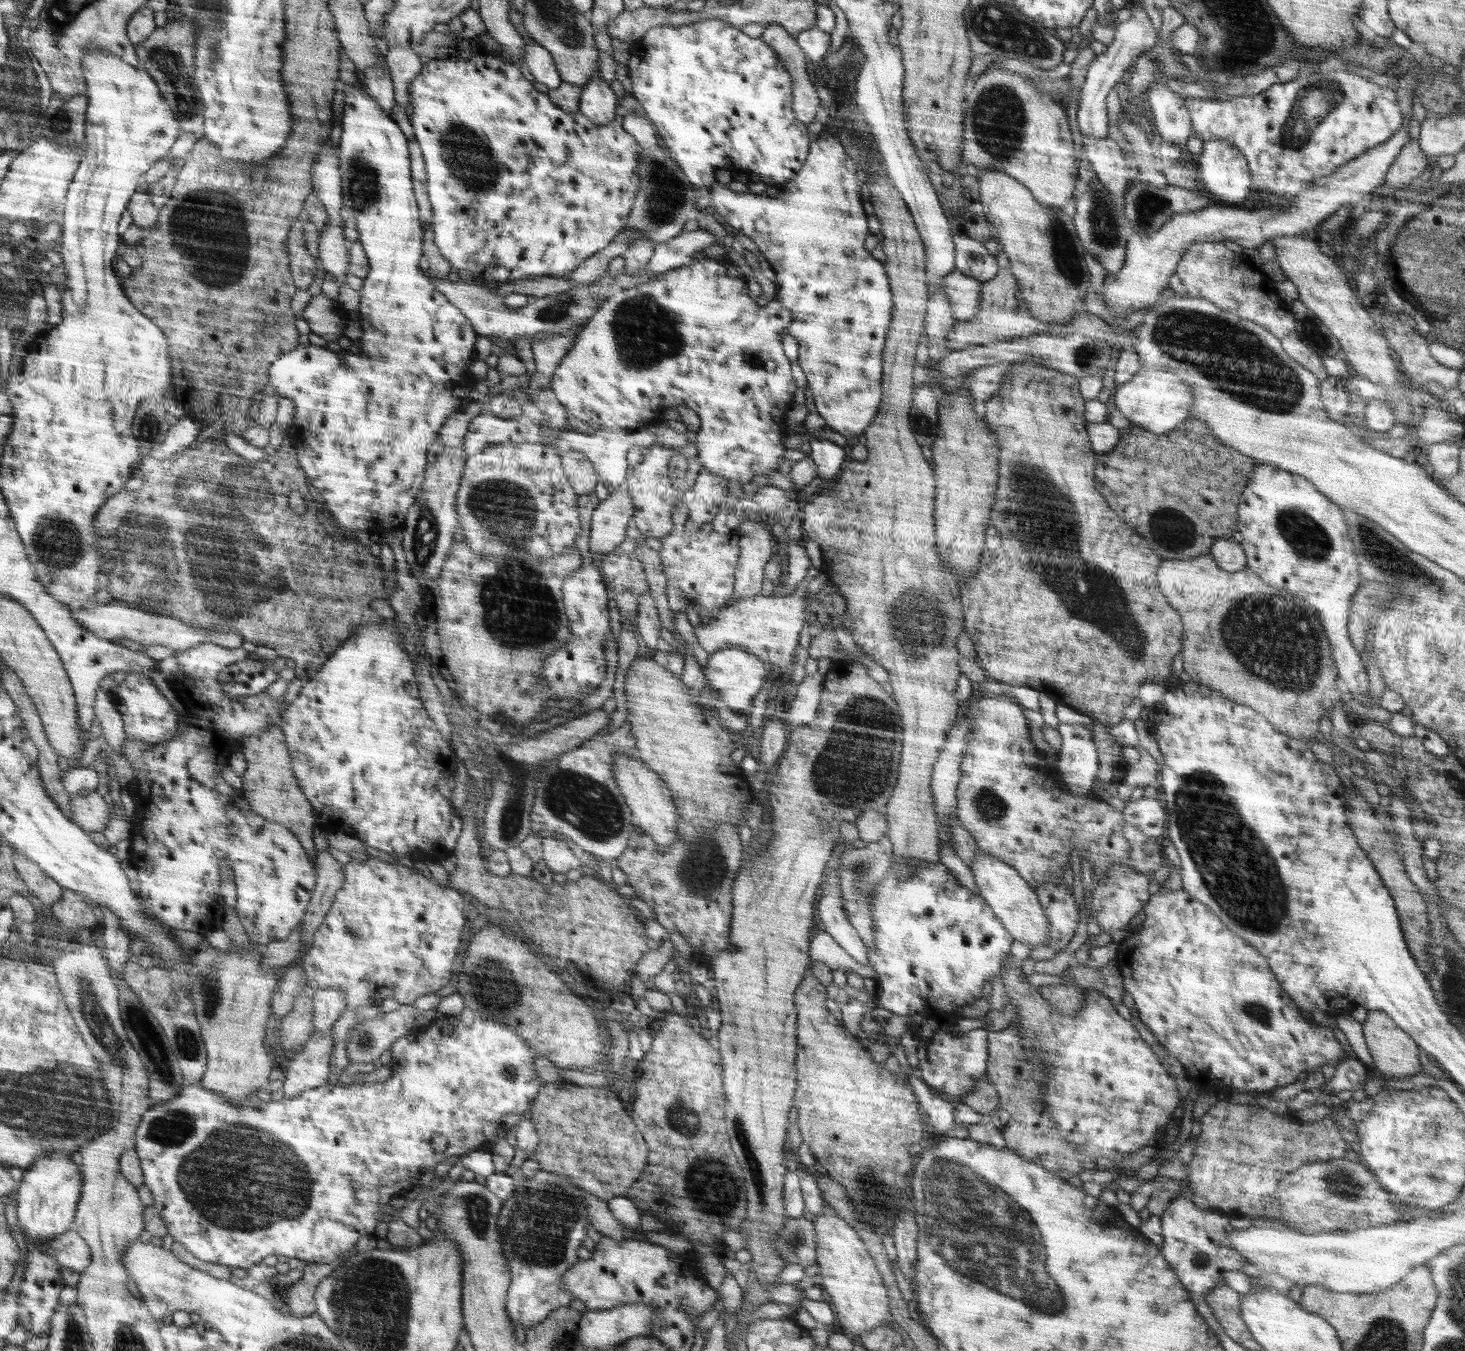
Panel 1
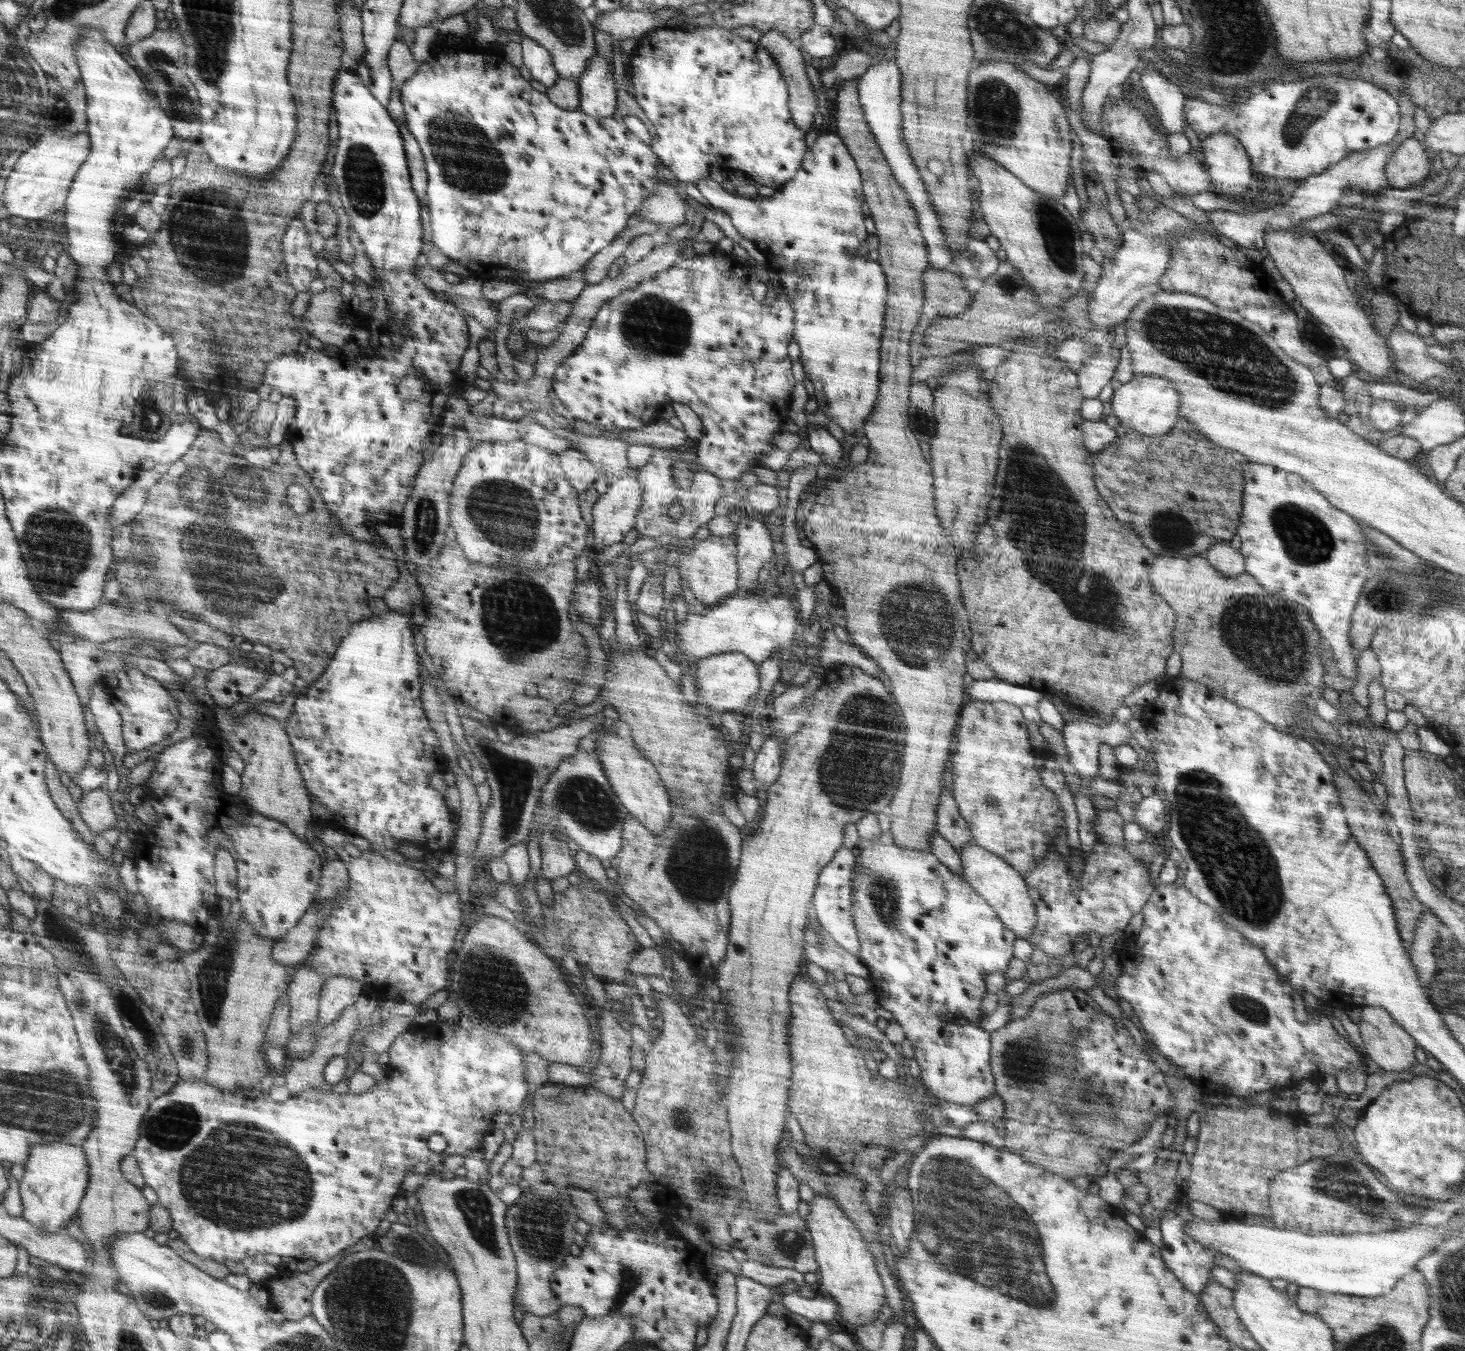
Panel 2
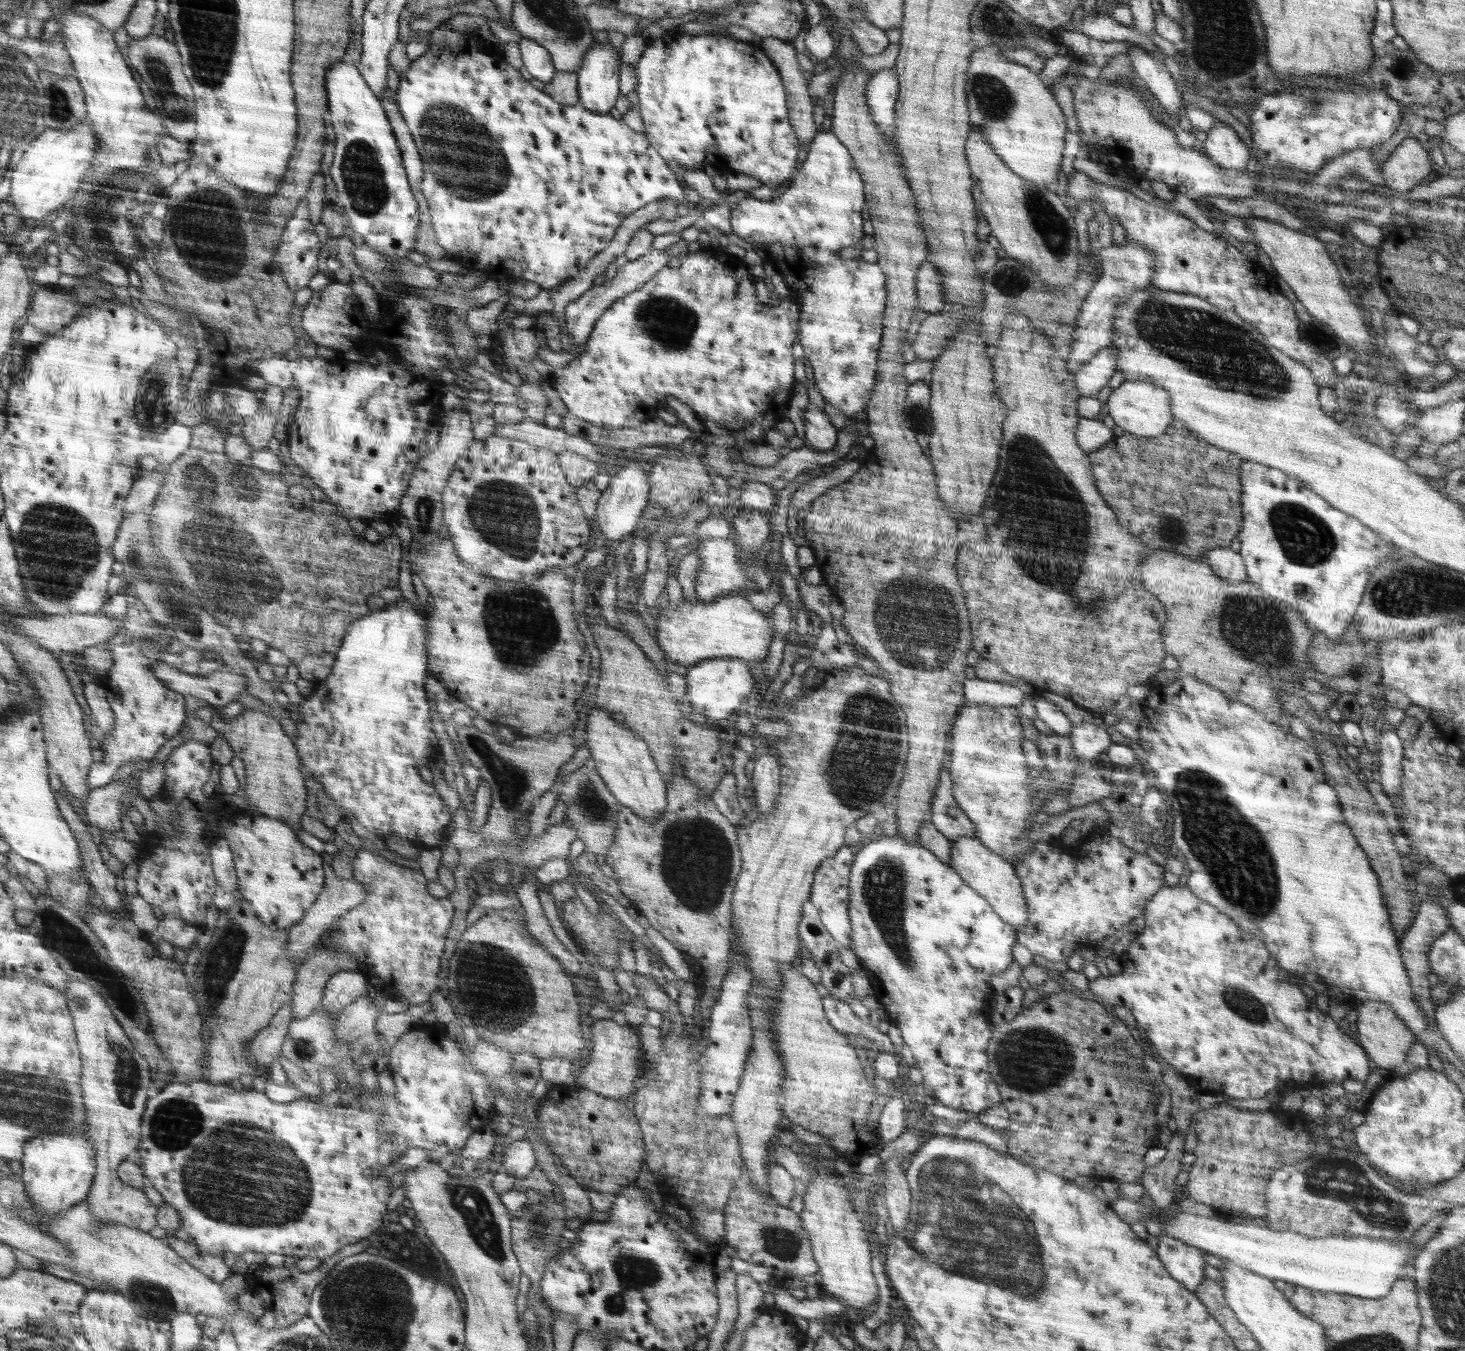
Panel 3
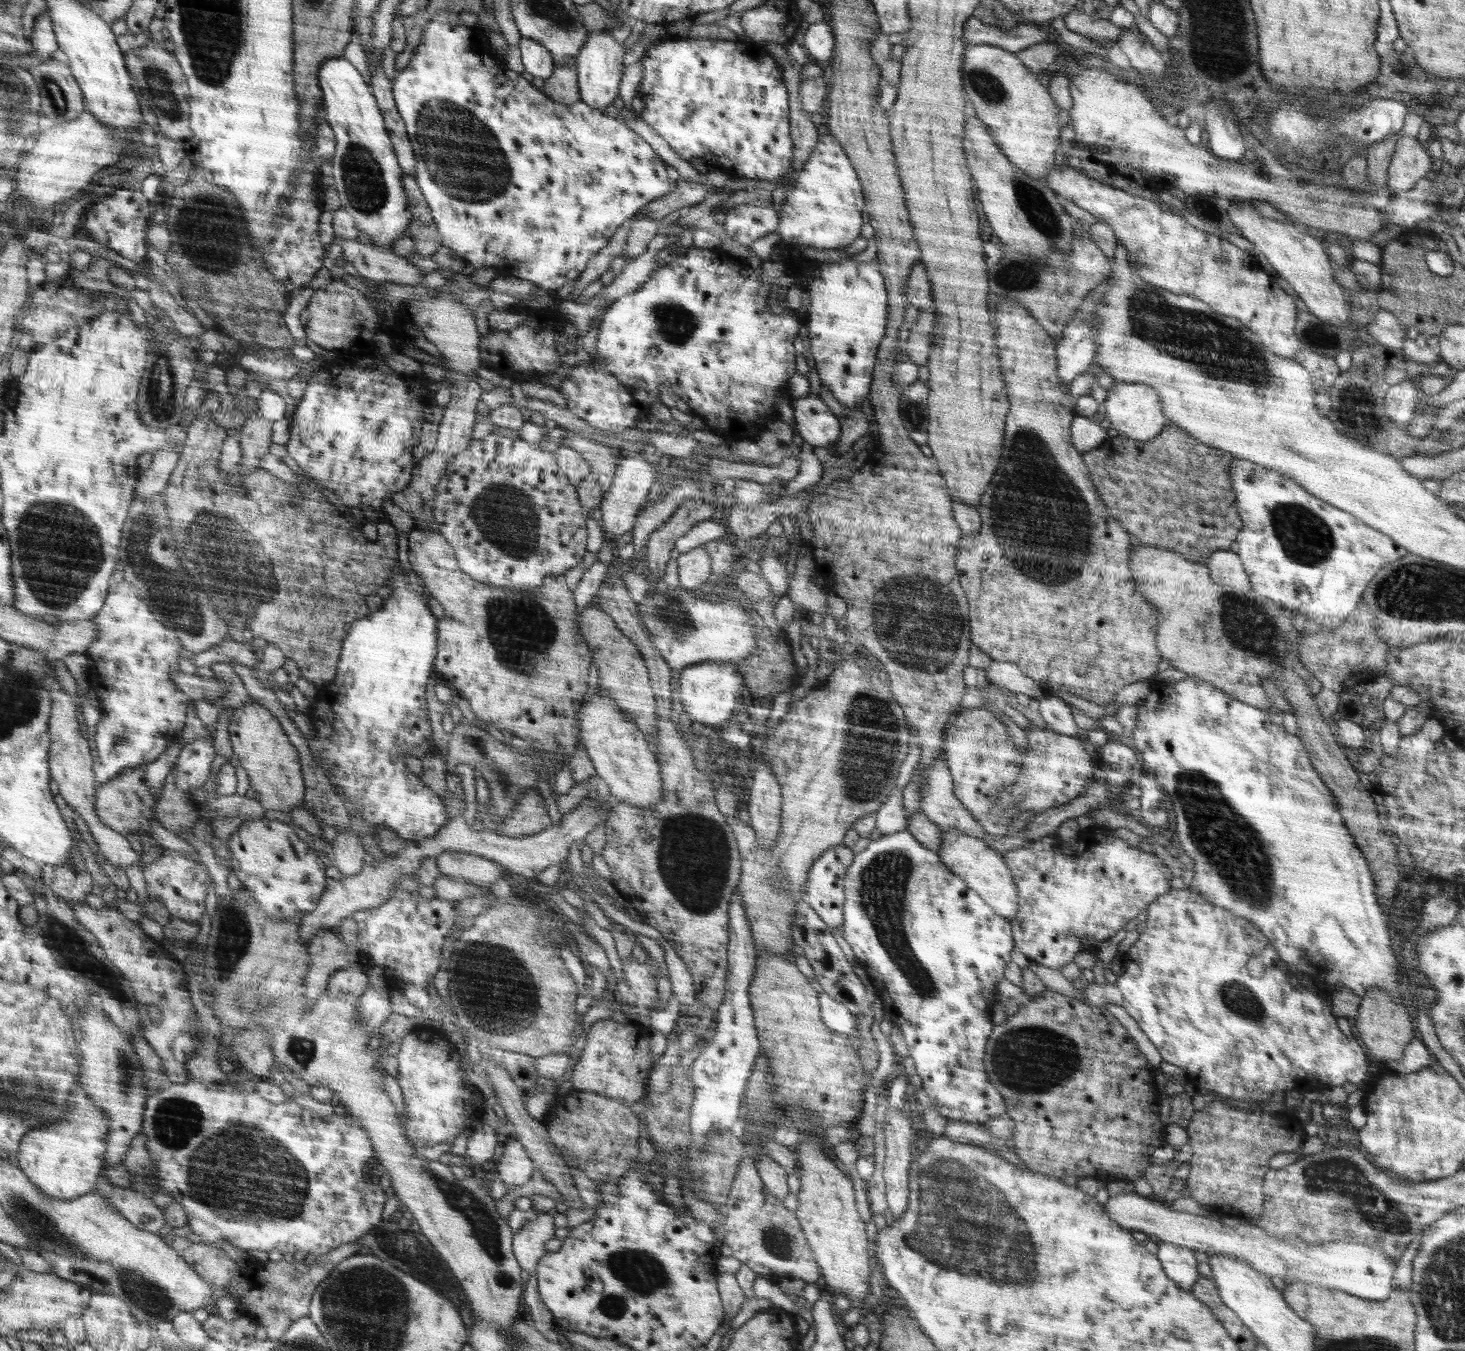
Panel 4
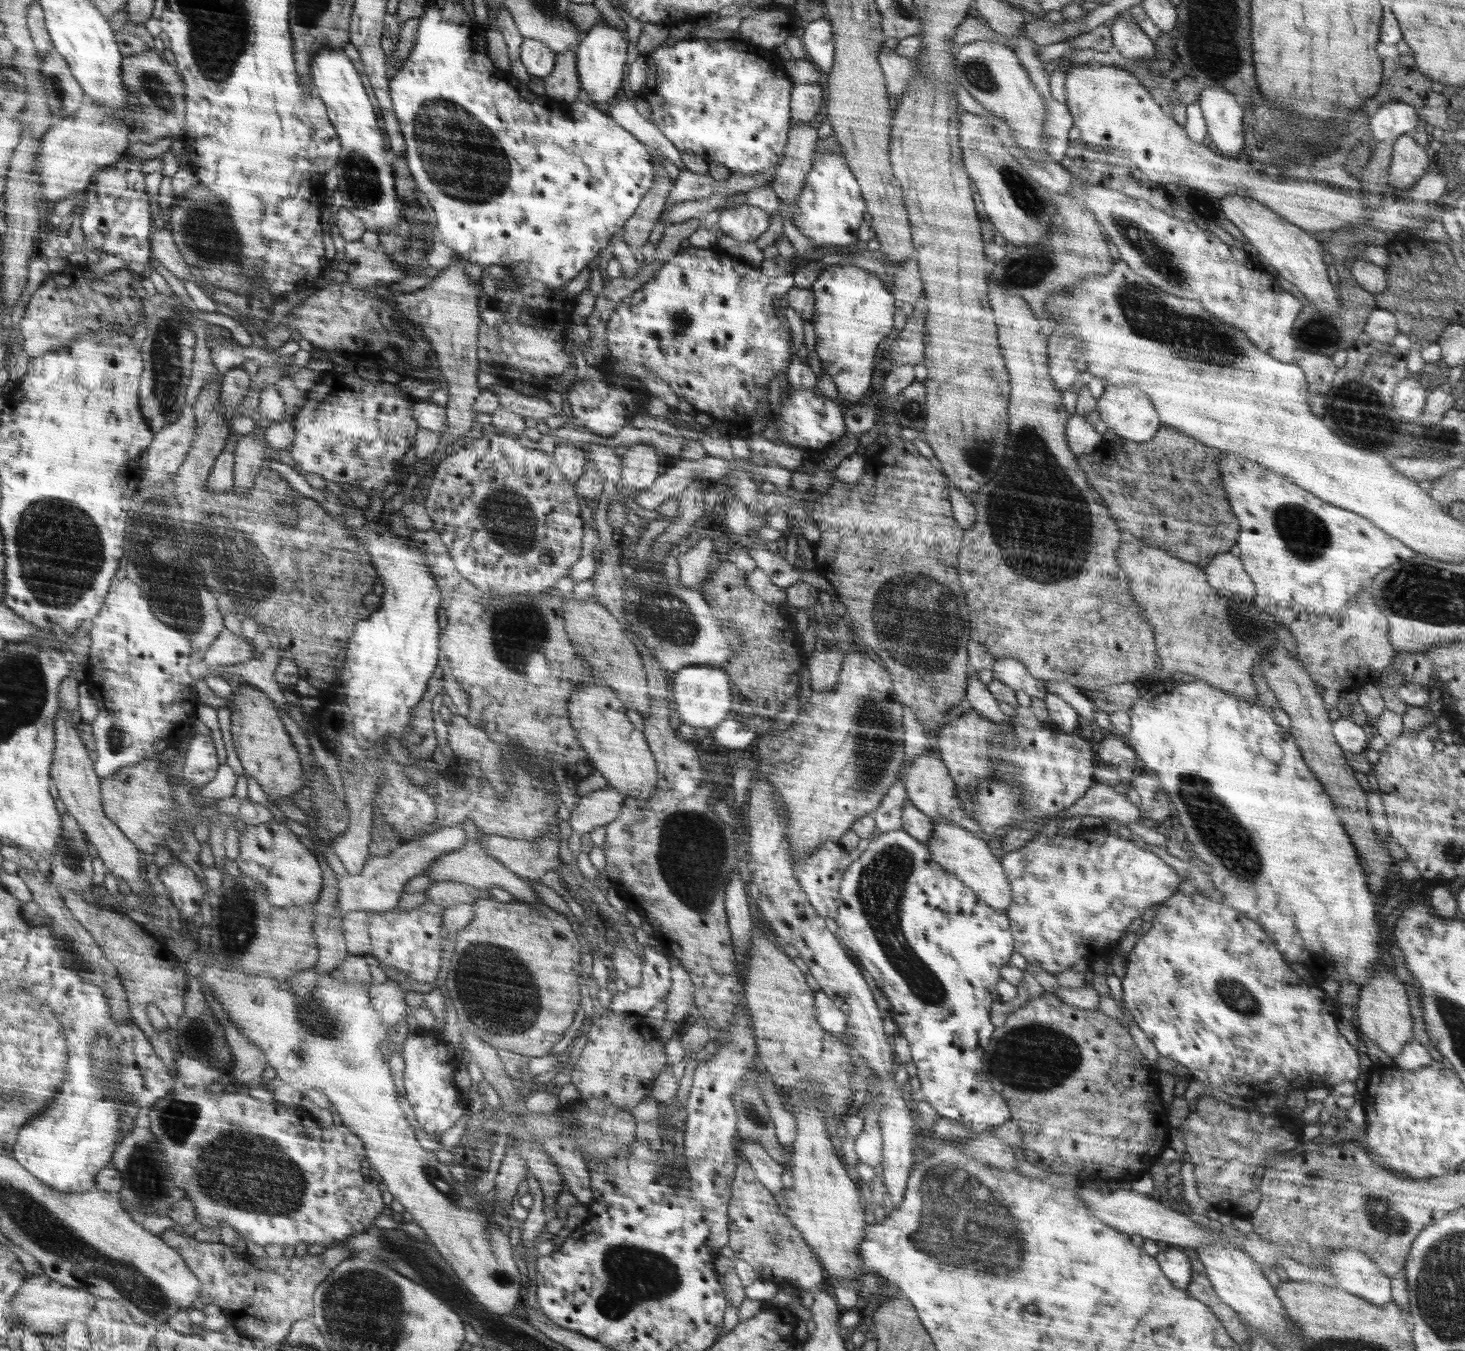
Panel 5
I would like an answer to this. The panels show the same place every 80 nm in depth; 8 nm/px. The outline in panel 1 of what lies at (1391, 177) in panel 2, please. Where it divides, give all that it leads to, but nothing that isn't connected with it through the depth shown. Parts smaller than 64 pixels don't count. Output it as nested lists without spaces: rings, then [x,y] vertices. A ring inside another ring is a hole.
[[[1416,139],[1406,141],[1387,170],[1386,184],[1392,184],[1394,188],[1407,188],[1412,179],[1426,177],[1431,168],[1427,159]]]

